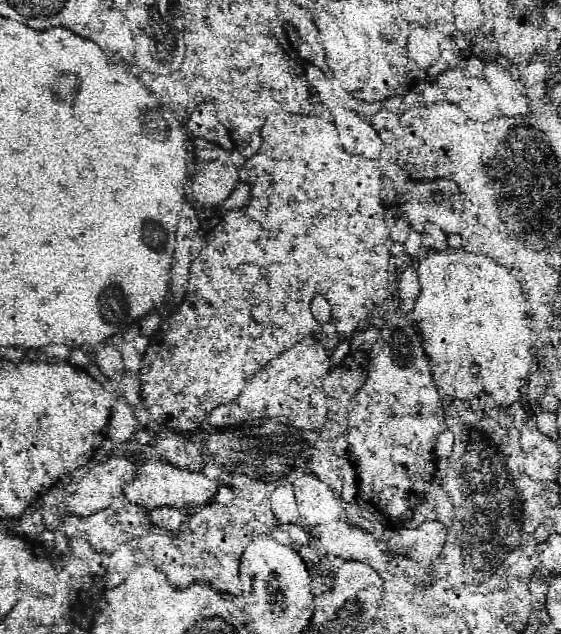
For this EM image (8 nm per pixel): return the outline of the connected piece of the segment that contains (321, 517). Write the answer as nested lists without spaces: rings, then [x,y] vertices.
[[[312,474],[302,476],[294,484],[294,496],[298,502],[298,518],[306,528],[332,522],[342,512],[336,494]]]

